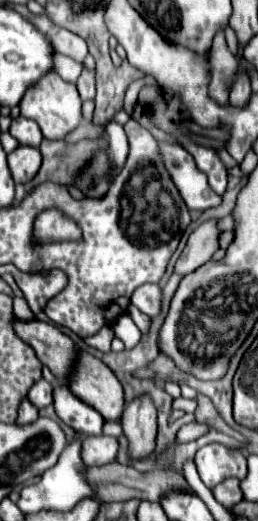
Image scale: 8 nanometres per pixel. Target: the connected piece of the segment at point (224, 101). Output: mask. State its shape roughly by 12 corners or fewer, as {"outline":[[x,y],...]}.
{"outline":[[222,32],[208,52],[206,90],[220,106],[230,106],[226,80],[238,66]]}

